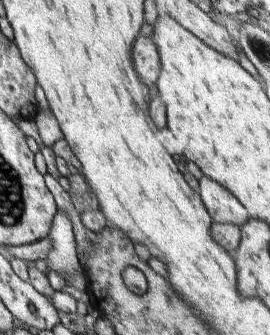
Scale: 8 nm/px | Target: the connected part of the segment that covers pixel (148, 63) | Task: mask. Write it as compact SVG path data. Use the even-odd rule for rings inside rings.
M148 31L136 39L133 59L140 77L147 85L153 86L159 80L159 73L162 71L162 59L155 39L149 35Z

